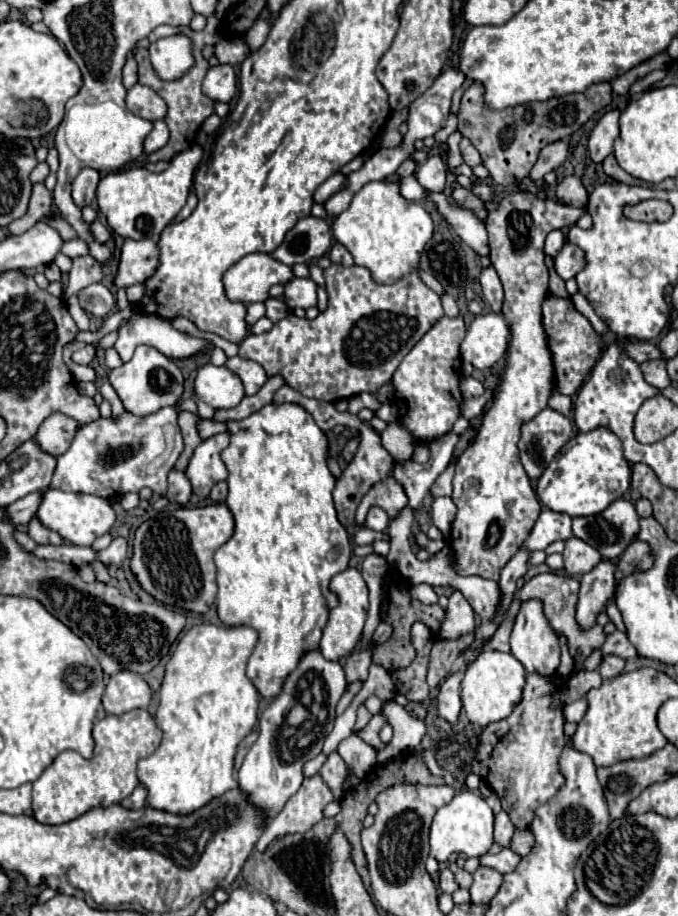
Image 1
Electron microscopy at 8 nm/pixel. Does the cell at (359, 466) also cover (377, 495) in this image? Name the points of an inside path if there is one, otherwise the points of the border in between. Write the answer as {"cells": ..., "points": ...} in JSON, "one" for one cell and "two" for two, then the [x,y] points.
{"cells":"two","points":[[356,527],[355,514],[362,497],[367,493],[367,490],[370,490],[374,483],[383,481],[392,473]]}

